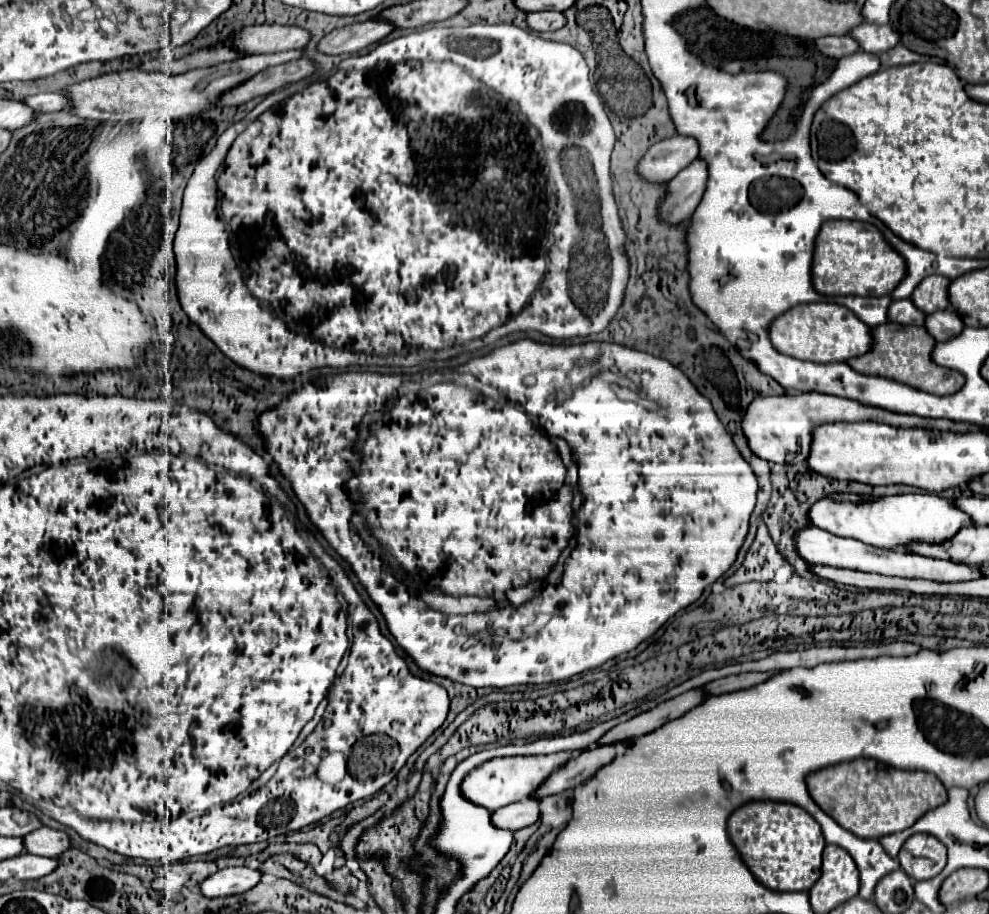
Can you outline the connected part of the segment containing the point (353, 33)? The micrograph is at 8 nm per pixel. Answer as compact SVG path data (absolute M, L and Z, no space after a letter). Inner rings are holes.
M387 20L355 22L323 36L319 42L319 50L325 54L353 54L375 42L381 42L393 30L395 26Z

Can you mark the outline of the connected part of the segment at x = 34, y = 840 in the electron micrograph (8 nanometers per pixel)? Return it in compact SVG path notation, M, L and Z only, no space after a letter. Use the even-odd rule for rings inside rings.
M43 826L25 836L25 846L27 846L29 854L59 858L63 852L67 852L71 848L71 842L65 832Z

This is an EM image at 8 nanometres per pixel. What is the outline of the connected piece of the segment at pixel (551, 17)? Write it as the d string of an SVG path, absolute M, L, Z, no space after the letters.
M531 12L527 14L527 24L537 32L553 32L567 24L563 12Z

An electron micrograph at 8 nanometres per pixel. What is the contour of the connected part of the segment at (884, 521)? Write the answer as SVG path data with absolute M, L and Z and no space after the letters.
M899 494L859 504L823 498L811 508L811 524L835 536L855 538L875 548L905 550L913 542L943 544L951 540L963 526L973 526L973 520L947 498L935 494Z

